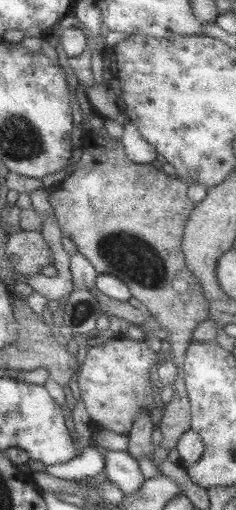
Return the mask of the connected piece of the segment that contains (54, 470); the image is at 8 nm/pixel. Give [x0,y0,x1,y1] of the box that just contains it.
[42,444,104,479]

